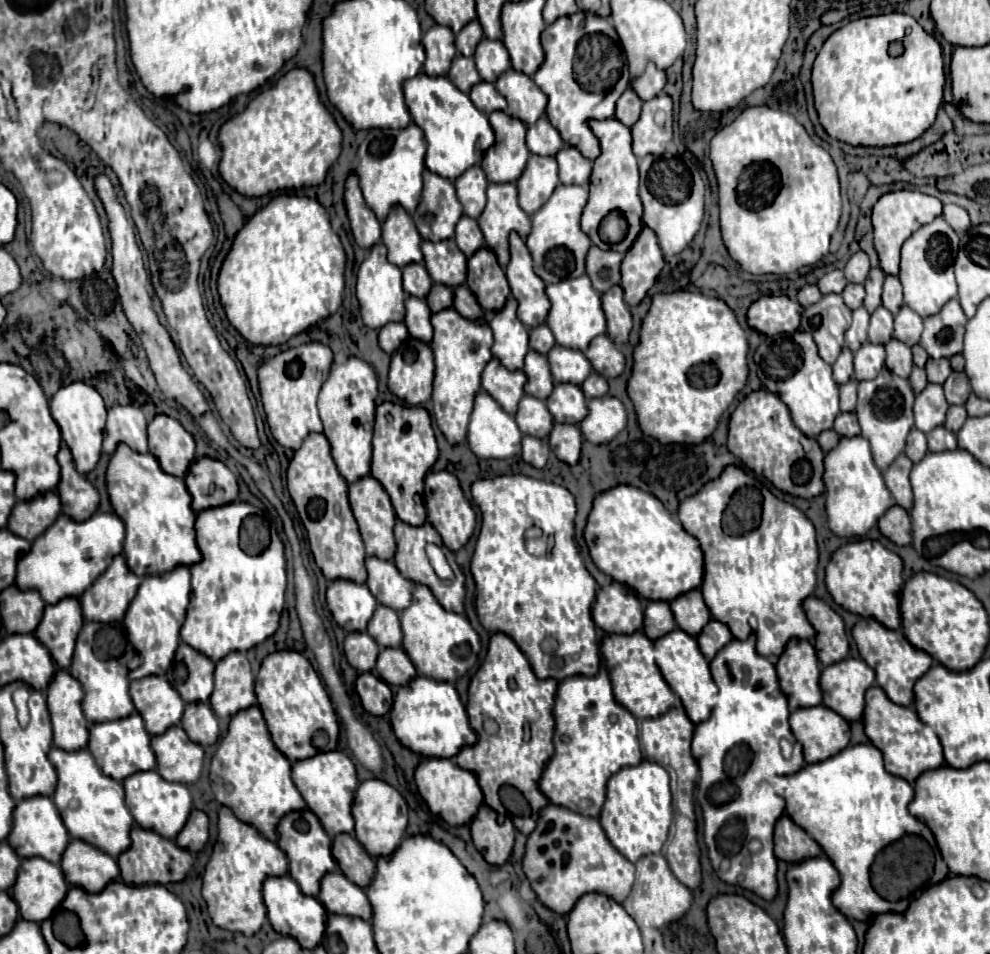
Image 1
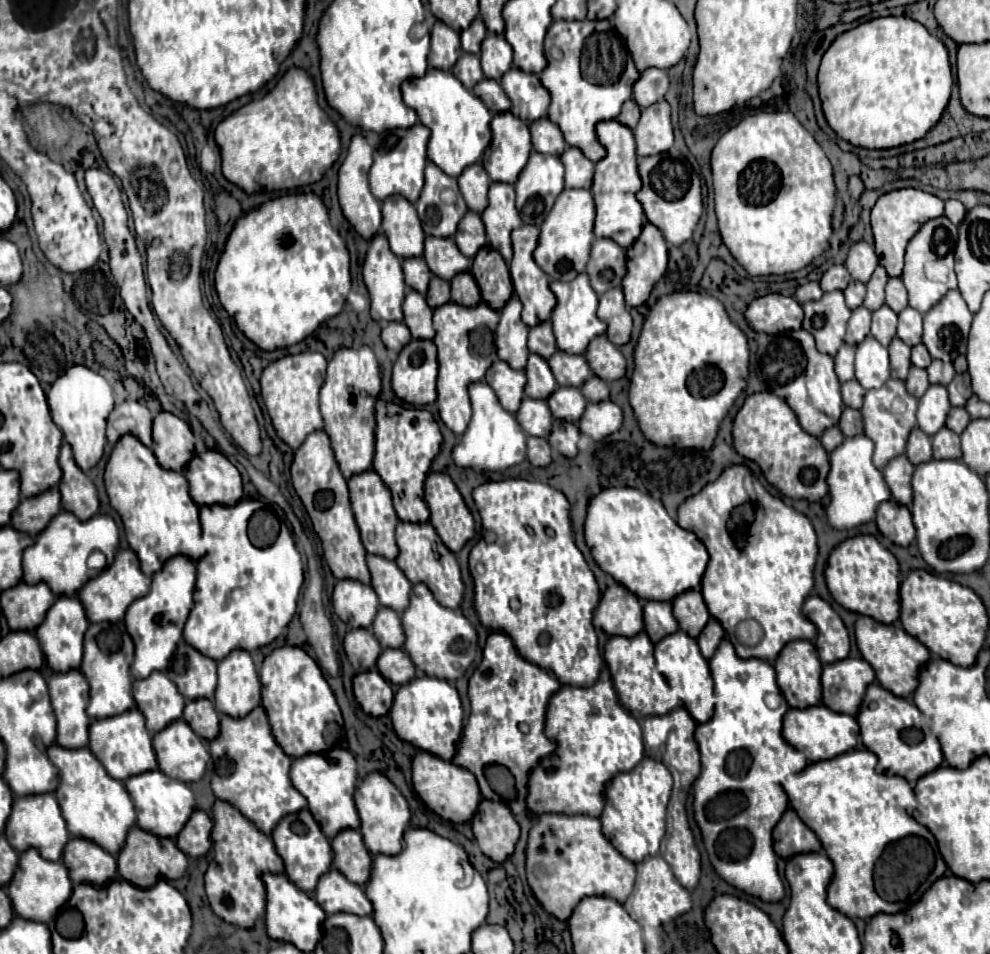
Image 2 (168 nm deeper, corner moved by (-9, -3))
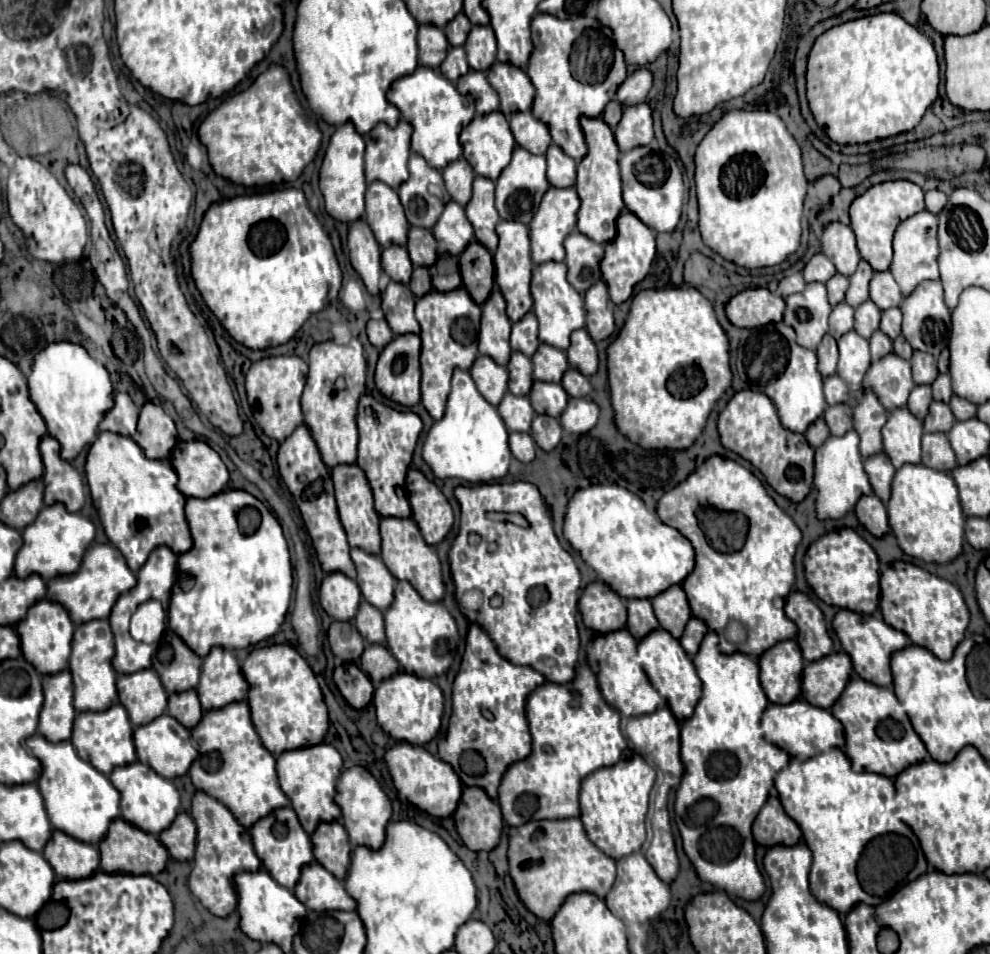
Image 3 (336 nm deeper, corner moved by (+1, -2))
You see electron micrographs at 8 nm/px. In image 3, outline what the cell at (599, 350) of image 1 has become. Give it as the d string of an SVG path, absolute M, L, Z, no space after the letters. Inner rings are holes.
M577 329L571 335L571 347L567 349L567 357L569 357L569 365L573 369L579 369L583 375L595 375L599 369L599 353L597 347L593 343L593 339L589 337L587 329Z

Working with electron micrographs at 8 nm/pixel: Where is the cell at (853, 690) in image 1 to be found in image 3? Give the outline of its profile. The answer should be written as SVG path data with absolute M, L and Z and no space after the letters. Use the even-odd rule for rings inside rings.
M831 653L819 661L807 663L801 681L803 699L815 707L831 709L845 691L851 675L853 667L847 653Z

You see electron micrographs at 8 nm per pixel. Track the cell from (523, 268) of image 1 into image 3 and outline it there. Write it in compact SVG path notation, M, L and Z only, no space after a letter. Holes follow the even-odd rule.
M499 221L497 225L497 235L499 235L499 247L493 255L495 261L495 281L503 291L503 297L507 301L507 315L515 323L527 315L533 307L533 297L531 297L531 273L533 273L533 263L529 255L529 227L523 223L515 221Z

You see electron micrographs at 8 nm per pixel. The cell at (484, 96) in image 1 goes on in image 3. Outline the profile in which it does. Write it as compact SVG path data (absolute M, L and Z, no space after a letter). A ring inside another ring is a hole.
M471 69L467 75L463 75L457 81L457 87L459 87L461 95L471 95L475 99L477 115L485 115L485 113L491 113L491 111L499 109L499 95L489 85L485 73Z

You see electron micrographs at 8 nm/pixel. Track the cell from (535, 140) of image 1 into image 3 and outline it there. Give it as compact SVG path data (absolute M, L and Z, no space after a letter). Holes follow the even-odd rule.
M531 111L513 113L511 131L515 135L517 145L535 155L543 155L547 151L547 147L551 145L551 135L547 131L547 125L539 119L535 119Z

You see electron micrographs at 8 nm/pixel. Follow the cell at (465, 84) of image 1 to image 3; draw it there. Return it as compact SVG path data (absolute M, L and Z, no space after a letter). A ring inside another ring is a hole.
M449 47L447 57L445 57L445 61L441 63L439 71L441 71L447 79L451 79L453 83L457 83L459 77L467 75L467 71L469 71L469 63L467 63L465 49L463 49L463 47Z

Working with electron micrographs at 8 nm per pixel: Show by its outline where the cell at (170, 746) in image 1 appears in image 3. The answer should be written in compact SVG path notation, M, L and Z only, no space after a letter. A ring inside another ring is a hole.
M159 715L159 719L153 719L149 725L143 725L135 729L135 749L141 763L147 763L149 767L155 767L159 775L167 775L167 779L181 777L189 771L191 763L199 757L191 743L191 733L187 727L183 727L177 719L171 715Z

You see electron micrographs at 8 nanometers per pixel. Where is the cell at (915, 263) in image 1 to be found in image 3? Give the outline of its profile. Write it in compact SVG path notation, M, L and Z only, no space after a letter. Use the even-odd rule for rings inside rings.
M921 211L909 219L905 219L893 239L893 263L889 271L893 273L897 285L901 287L903 297L911 295L915 287L927 279L939 279L939 269L937 269L937 259L939 259L939 243L937 243L937 215L931 215L929 211Z

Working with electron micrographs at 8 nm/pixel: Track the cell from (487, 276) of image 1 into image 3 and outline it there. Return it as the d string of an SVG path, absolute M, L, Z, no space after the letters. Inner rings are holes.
M471 241L461 253L459 265L465 289L475 299L475 303L483 305L491 295L495 283L495 267L491 253L479 241Z

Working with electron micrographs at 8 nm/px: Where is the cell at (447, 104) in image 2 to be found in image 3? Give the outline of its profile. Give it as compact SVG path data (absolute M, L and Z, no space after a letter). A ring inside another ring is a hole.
M417 67L415 73L397 79L387 91L387 99L401 111L401 115L413 125L411 151L423 155L435 169L447 167L451 161L463 155L459 135L467 123L475 117L475 103L471 97L463 97L449 79L431 67Z

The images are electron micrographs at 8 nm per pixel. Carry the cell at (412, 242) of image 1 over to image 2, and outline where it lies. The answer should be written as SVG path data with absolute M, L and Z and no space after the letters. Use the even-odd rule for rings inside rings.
M395 194L383 200L381 212L383 212L381 232L387 236L391 250L399 258L421 256L425 232L421 228L421 222L413 204L403 196Z

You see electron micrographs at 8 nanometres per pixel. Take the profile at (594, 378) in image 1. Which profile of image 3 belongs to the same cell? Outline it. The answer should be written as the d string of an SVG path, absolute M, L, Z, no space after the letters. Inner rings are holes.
M569 369L569 371L563 375L561 385L565 387L565 391L567 391L571 397L587 397L587 395L593 391L589 379L587 379L585 375L579 375L579 371L575 371L575 369Z

